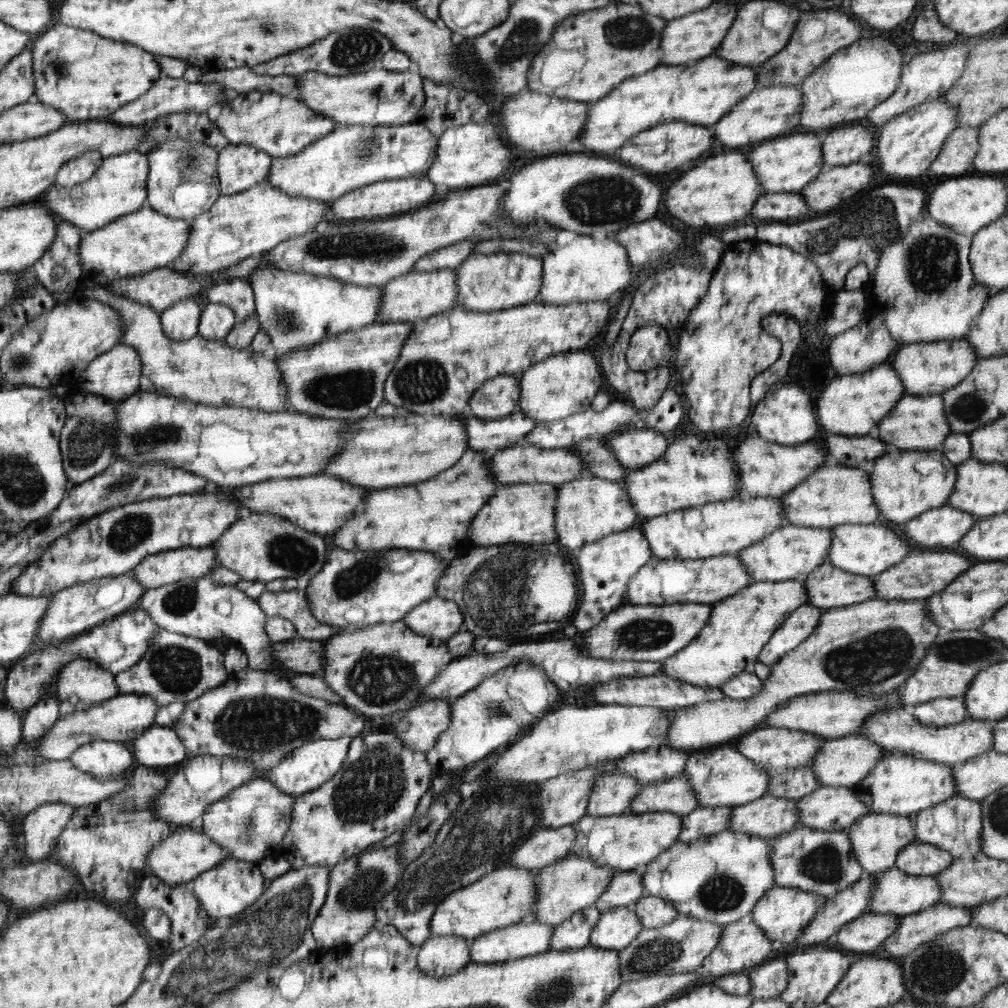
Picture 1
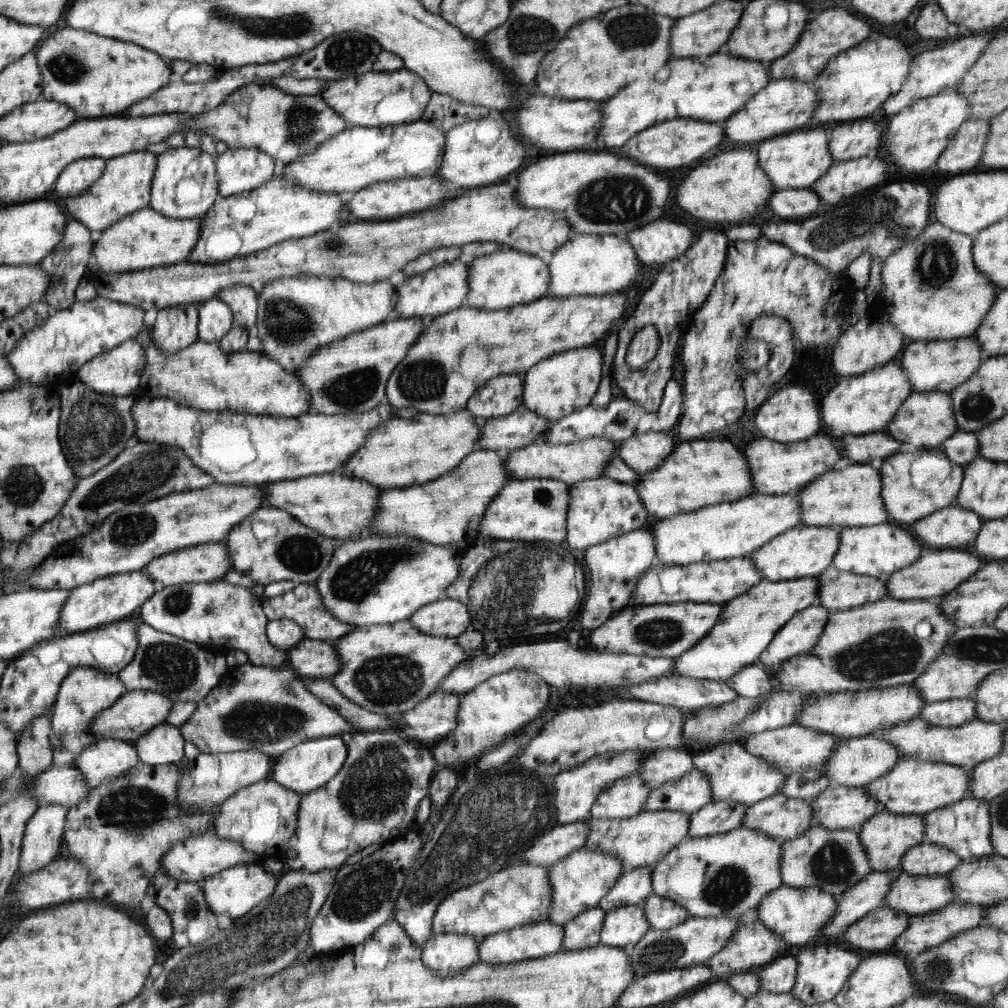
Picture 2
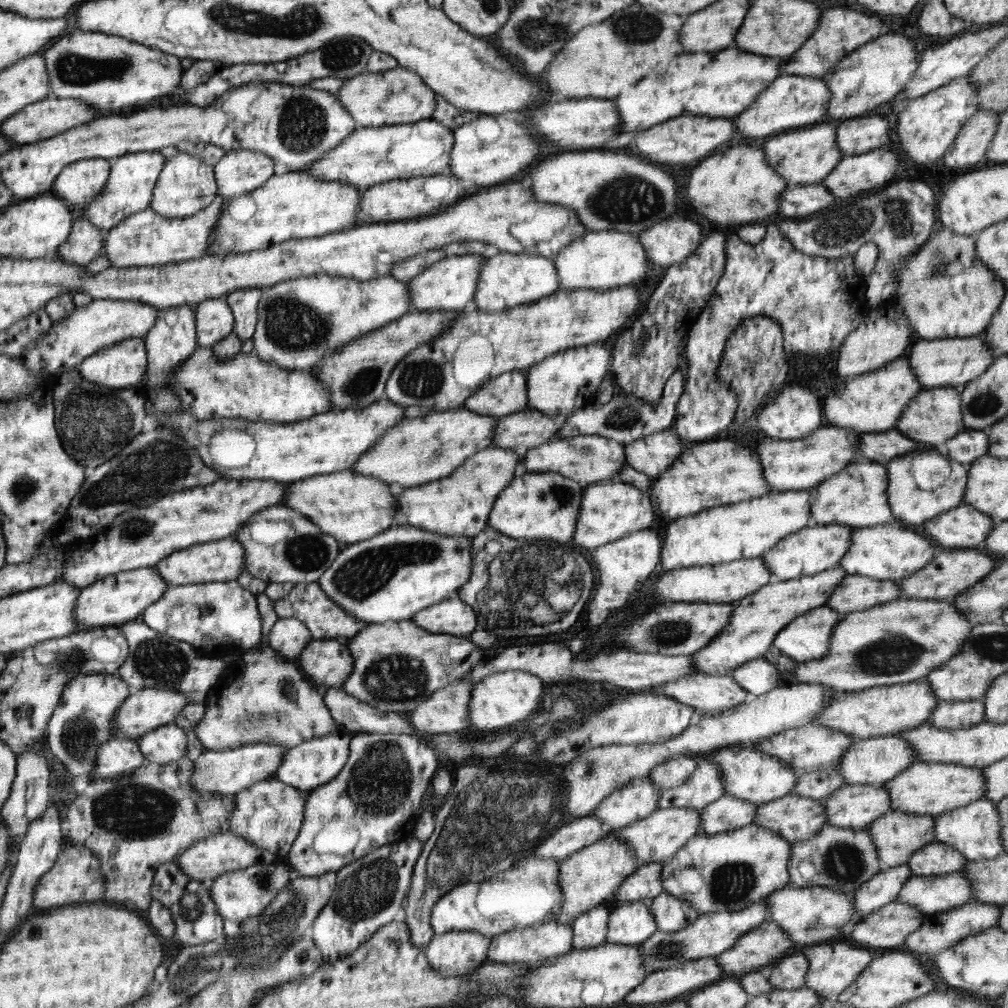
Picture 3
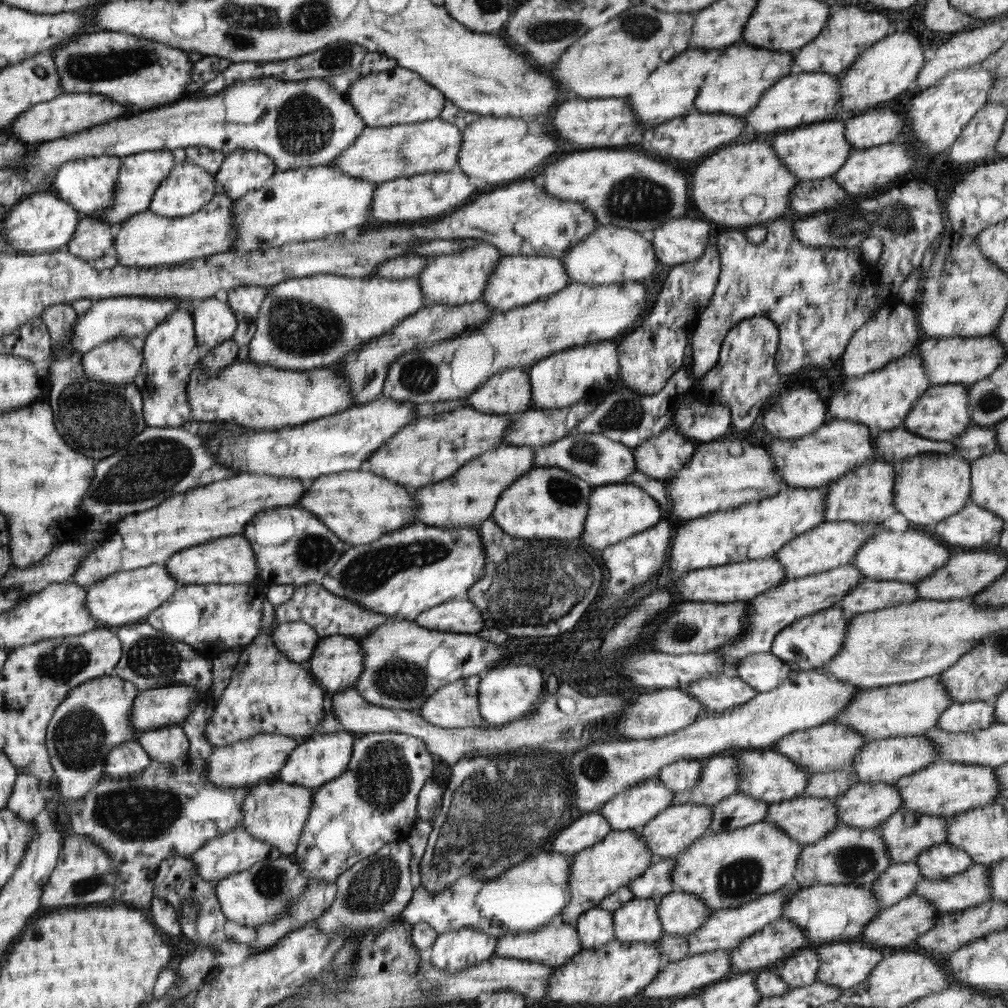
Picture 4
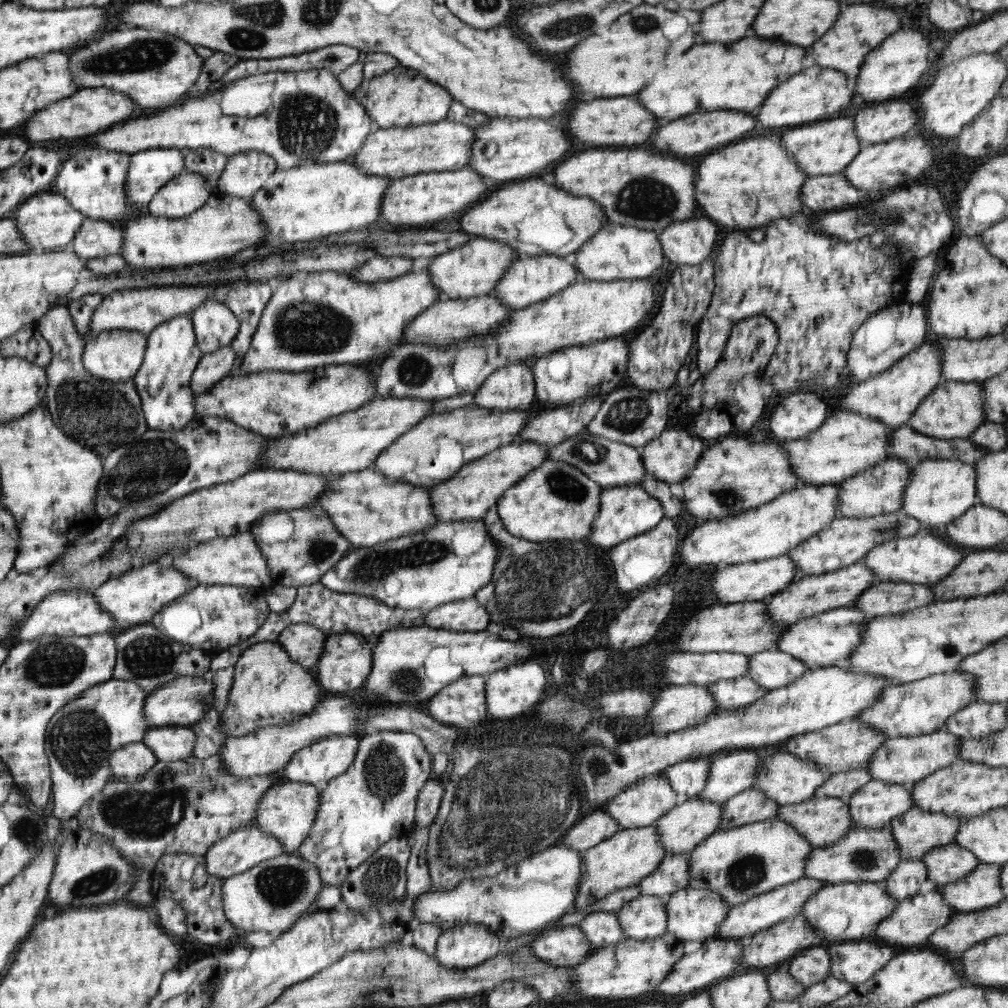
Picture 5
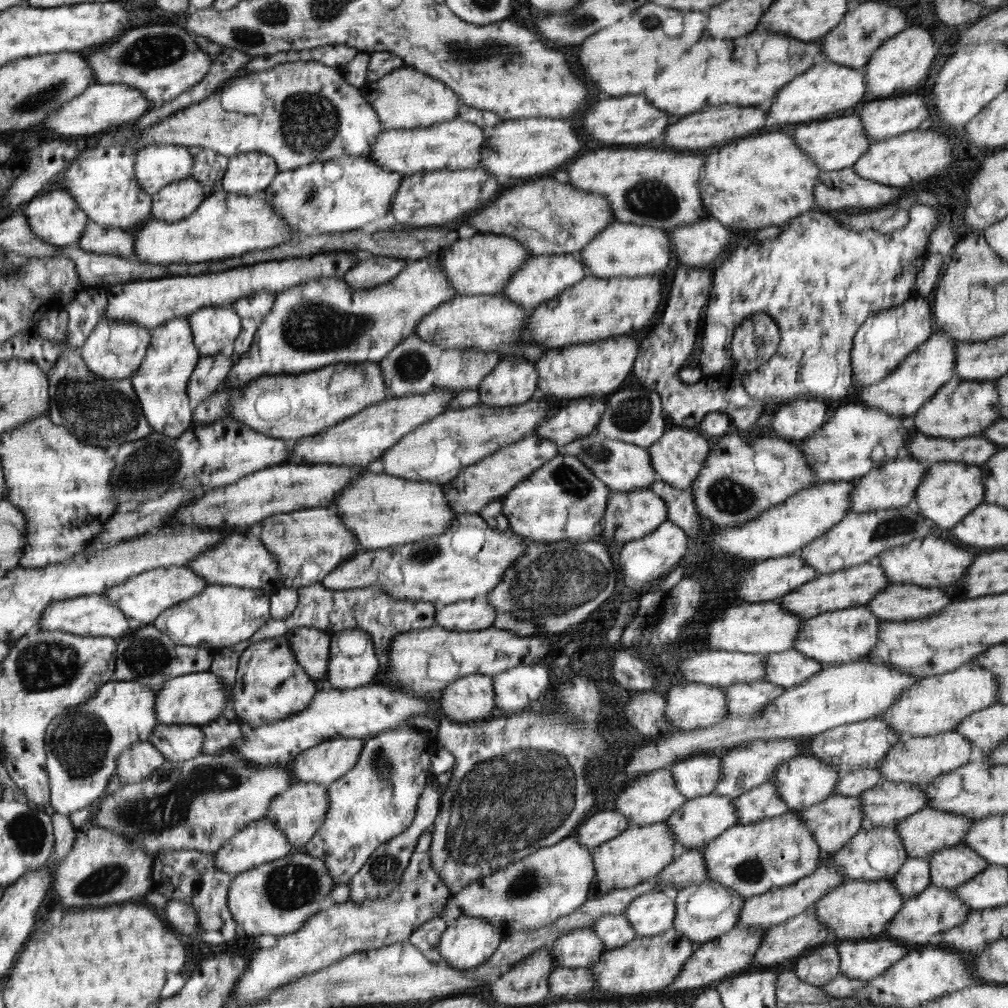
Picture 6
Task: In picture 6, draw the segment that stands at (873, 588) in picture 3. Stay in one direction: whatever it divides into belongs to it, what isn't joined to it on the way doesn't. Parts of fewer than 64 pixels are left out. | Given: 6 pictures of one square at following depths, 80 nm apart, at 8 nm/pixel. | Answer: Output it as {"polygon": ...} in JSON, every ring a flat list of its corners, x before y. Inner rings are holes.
{"polygon":[[889,583,868,604,880,620,920,620,940,612,954,599,947,590,928,588,916,584]]}

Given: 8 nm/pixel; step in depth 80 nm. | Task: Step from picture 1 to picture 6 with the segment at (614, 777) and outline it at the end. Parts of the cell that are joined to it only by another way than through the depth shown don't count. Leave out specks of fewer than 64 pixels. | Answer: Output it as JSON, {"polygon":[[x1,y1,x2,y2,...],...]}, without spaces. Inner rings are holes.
{"polygon":[[670,768,656,770,644,775,628,786,615,801,615,811,620,812,630,820,630,827,642,827,650,824,662,823,669,820,674,812,686,803,686,798,676,788,674,776]]}

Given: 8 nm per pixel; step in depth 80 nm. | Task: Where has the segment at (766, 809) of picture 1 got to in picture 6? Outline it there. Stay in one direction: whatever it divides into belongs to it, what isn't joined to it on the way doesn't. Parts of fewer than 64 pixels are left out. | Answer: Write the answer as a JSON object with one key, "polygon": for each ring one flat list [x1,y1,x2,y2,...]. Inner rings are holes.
{"polygon":[[832,794,826,798,826,801,796,812,802,822,806,824,806,828,812,832,812,836,814,836,822,854,838,852,848,844,852,837,858,835,860,830,868,827,865,813,862,812,862,804,860,804,858,797,844,797]]}

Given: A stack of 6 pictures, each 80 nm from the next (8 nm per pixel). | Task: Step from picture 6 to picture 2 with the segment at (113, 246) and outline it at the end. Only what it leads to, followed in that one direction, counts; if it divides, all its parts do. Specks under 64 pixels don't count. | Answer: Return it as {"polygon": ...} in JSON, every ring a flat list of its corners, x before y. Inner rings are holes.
{"polygon":[[70,219,65,234,57,247,44,259,40,266,54,277,54,283,46,291,45,300,52,311,70,309,75,302,75,293,84,275,88,275,88,266,92,262,93,247,96,233,80,221]]}

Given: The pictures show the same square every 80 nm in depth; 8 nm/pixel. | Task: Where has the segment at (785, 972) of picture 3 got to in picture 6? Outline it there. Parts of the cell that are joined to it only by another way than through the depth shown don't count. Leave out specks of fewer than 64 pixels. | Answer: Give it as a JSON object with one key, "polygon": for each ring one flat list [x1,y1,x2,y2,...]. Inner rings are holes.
{"polygon":[[835,945,818,946,798,957,794,972,800,980,822,987,840,974,840,955]]}

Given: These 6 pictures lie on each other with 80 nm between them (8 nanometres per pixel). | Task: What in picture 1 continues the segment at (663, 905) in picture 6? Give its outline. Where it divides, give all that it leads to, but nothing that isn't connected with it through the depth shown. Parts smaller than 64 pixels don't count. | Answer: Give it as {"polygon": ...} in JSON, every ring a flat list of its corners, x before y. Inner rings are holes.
{"polygon":[[634,905,615,907,600,915,591,934,592,946,620,951,626,948,644,928]]}

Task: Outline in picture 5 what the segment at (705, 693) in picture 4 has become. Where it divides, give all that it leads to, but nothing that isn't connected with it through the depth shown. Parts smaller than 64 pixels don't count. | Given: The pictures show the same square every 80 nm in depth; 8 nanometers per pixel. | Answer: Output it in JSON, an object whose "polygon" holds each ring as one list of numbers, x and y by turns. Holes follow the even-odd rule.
{"polygon":[[746,676,734,680,719,680,714,684,708,684,714,695,717,710,741,709,754,703,769,693,754,682,754,679]]}

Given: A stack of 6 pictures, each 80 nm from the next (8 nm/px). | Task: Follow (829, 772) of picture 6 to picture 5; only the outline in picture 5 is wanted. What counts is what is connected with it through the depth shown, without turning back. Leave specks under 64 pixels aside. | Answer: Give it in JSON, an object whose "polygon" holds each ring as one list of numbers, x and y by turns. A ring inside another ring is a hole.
{"polygon":[[778,752,772,755,763,753,760,760,762,761,758,765,760,771,758,771,758,777,756,777,753,787,757,788,758,792,767,794,766,798,774,800,780,807,801,804,818,797,820,784,824,784,825,778,828,776,824,772,820,772,816,765,808,764,790,753]]}

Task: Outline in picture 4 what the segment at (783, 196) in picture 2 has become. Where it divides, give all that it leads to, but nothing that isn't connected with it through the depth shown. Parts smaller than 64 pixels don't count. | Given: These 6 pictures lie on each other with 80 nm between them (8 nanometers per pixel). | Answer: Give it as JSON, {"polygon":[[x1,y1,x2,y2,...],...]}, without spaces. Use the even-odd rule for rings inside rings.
{"polygon":[[834,177,822,180,800,181,791,192,792,213,819,214,835,208,848,194]]}

